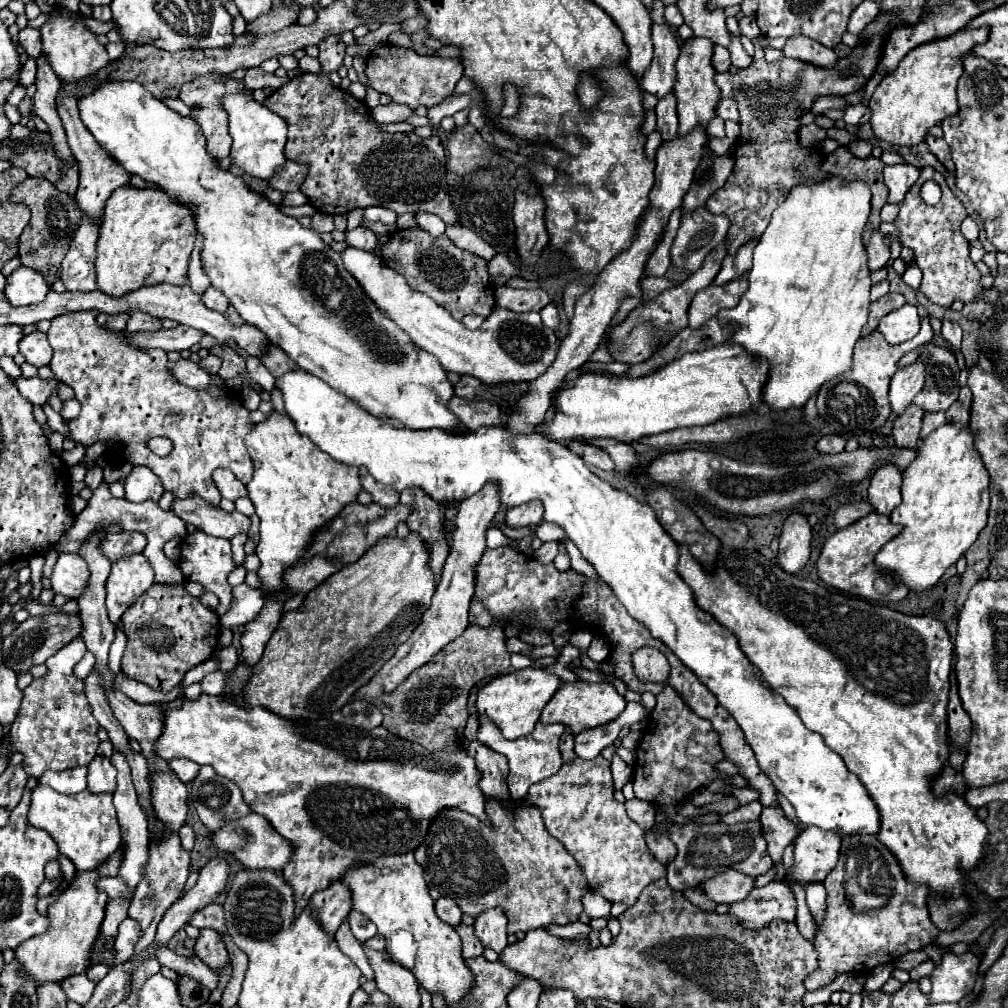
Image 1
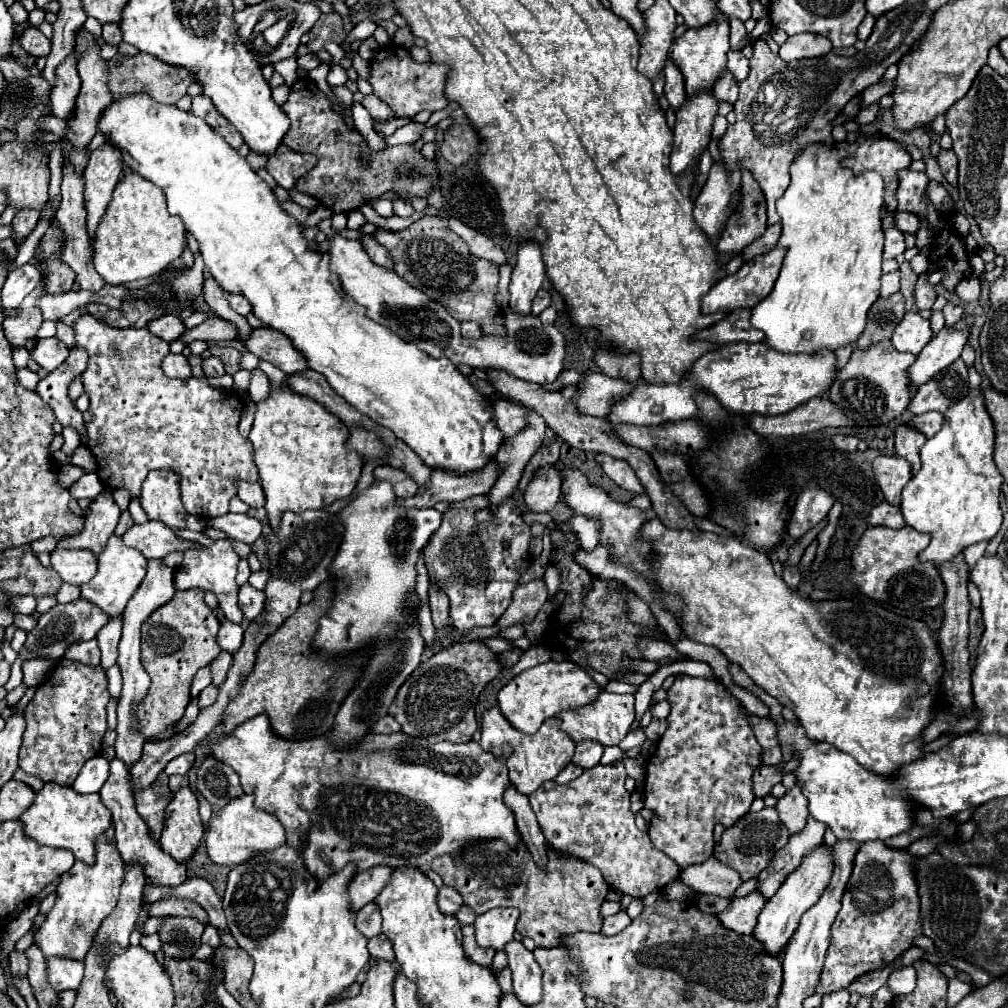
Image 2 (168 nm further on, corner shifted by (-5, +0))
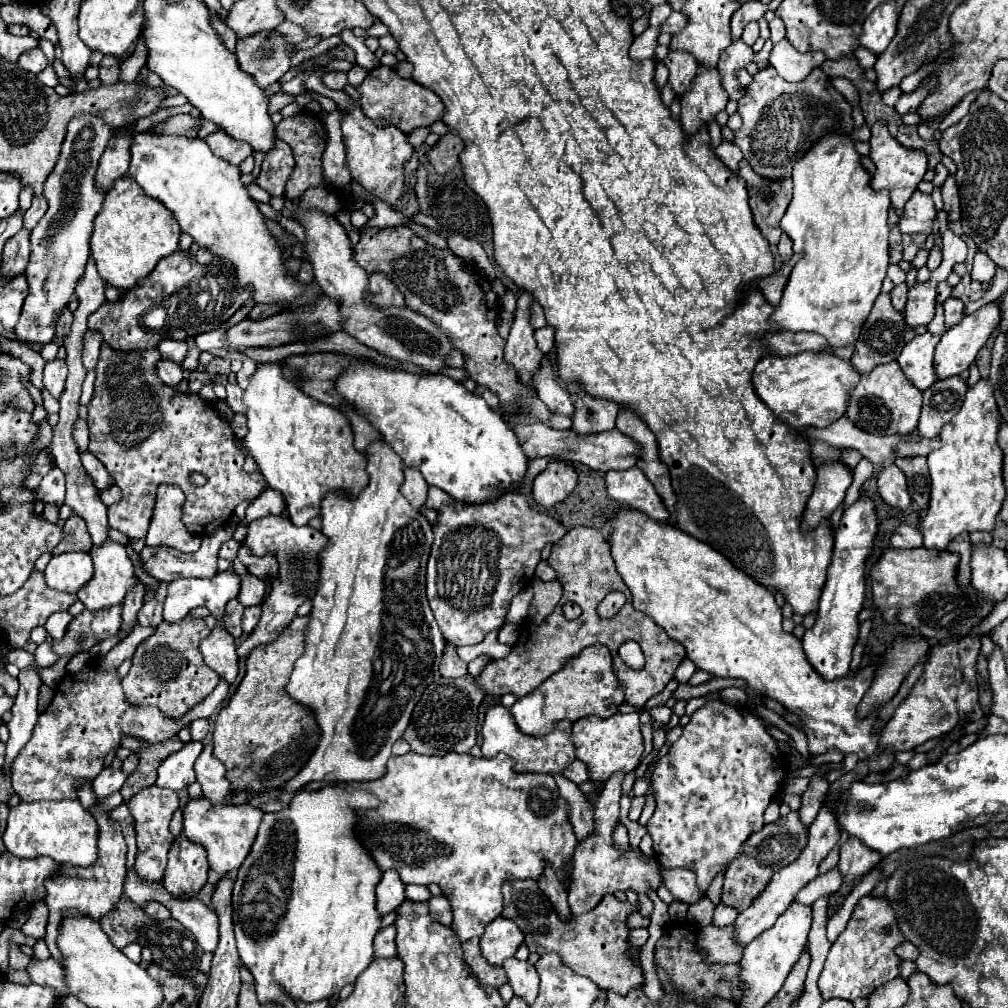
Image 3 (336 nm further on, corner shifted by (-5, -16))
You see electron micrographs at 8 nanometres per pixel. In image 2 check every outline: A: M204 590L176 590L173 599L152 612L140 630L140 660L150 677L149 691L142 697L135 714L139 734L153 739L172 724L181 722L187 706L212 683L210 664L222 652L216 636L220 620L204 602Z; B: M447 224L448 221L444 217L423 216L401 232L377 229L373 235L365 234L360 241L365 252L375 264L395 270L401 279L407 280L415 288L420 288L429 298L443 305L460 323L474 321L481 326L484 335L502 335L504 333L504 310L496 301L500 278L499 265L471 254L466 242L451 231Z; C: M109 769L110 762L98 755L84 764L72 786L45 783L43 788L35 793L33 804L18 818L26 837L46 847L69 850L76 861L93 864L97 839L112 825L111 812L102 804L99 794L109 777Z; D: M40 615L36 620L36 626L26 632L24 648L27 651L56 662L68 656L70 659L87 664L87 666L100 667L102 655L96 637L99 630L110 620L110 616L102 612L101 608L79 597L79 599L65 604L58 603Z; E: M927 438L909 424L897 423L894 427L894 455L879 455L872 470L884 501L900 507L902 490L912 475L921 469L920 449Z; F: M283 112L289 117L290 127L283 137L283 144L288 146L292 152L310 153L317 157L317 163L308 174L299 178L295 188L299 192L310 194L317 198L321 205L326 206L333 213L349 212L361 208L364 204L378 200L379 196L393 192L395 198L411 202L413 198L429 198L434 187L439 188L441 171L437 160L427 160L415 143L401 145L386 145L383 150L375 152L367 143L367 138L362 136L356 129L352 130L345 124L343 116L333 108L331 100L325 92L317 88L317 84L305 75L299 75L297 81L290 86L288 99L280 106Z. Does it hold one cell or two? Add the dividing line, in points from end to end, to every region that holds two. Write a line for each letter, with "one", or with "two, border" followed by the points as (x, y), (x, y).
A: two, border (209, 665), (203, 665), (192, 676), (193, 678), (188, 690), (192, 698)
B: two, border (373, 235), (388, 251), (393, 263), (392, 268)
C: two, border (72, 786), (78, 793), (98, 793)
D: two, border (95, 638), (92, 637), (84, 641), (74, 642), (64, 652), (65, 655)
E: two, border (895, 454), (898, 454), (910, 465), (910, 472), (912, 474)
F: one

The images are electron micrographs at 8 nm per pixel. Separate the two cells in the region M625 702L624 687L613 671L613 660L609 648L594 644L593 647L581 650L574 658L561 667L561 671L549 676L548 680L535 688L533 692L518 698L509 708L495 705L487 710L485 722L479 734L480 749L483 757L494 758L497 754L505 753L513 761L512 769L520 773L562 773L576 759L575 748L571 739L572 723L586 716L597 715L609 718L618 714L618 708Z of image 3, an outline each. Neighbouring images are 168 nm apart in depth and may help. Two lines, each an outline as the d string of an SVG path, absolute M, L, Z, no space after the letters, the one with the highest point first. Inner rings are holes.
M594 644L581 650L561 667L561 671L549 676L548 680L533 692L518 698L510 708L516 725L525 735L545 736L551 733L559 720L571 721L597 715L609 718L618 714L618 708L625 702L624 687L613 671L613 660L609 648Z
M495 705L487 710L485 722L479 734L480 749L483 757L494 758L497 754L505 753L513 761L512 769L520 773L562 773L576 759L575 748L571 739L572 723L559 720L551 733L545 736L525 735L516 725L514 716L509 708Z

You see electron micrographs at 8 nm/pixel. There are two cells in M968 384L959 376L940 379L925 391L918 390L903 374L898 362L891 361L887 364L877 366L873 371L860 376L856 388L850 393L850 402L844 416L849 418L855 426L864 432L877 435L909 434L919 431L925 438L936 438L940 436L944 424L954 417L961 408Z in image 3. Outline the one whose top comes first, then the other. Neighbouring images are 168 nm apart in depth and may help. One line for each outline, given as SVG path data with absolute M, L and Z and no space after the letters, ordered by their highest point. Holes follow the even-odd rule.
M891 361L860 376L856 388L850 393L850 402L844 416L864 432L905 435L916 431L922 403L923 391L907 379L898 362Z
M959 376L940 379L923 391L916 431L925 438L940 436L944 424L961 408L968 384Z

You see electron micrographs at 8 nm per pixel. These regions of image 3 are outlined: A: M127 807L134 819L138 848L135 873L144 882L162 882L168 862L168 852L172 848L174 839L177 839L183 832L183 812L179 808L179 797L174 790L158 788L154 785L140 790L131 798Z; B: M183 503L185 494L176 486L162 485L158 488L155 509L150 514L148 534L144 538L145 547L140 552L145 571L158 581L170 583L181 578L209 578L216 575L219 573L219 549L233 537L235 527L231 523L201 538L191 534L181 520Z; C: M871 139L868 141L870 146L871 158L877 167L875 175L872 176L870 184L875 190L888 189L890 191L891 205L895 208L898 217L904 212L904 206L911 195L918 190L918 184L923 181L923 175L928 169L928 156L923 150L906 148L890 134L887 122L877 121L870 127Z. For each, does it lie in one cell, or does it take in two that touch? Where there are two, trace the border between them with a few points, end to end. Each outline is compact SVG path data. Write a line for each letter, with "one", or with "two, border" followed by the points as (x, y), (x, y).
A: two, border (178, 807), (173, 812), (168, 823), (168, 831), (174, 838)
B: two, border (201, 538), (199, 546), (193, 552), (178, 551), (172, 547), (165, 546), (145, 547)
C: one

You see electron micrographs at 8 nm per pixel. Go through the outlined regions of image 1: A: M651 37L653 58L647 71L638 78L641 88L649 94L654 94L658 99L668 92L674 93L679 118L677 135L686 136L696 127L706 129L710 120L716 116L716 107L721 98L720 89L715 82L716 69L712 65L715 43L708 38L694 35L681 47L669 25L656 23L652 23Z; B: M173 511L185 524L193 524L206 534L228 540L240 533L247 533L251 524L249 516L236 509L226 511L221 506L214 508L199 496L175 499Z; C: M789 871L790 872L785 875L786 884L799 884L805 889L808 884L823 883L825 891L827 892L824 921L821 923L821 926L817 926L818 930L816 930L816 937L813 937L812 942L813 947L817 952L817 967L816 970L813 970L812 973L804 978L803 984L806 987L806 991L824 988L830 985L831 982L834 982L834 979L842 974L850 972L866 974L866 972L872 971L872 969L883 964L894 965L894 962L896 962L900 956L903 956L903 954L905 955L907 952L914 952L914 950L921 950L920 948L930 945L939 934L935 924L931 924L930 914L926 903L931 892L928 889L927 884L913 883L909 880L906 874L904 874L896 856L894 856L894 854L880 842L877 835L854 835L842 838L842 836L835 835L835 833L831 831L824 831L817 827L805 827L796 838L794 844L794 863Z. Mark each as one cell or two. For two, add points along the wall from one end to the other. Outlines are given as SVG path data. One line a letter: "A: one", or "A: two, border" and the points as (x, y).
A: two, border (681, 47), (674, 64), (675, 79), (672, 84), (673, 91)
B: one
C: two, border (842, 838), (840, 840), (837, 861), (823, 882)

